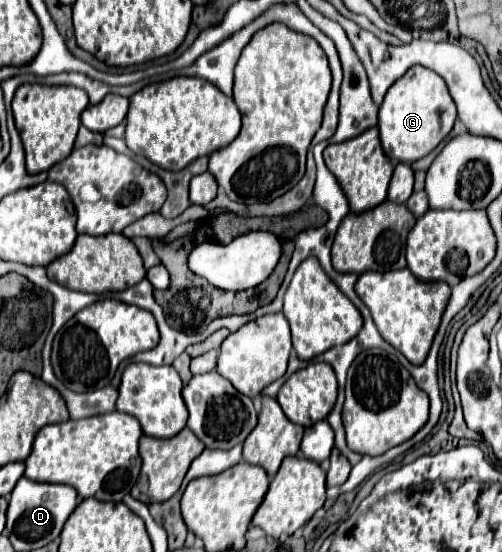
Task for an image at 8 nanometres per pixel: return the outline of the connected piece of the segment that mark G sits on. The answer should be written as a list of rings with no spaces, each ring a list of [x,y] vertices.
[[[412,66],[400,80],[392,84],[378,112],[378,130],[384,154],[392,164],[412,164],[430,154],[452,130],[456,122],[456,106],[442,78],[424,68]]]

